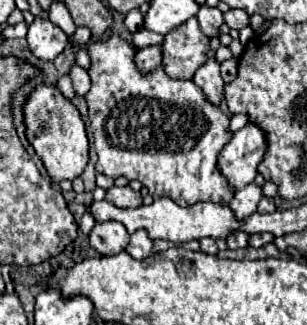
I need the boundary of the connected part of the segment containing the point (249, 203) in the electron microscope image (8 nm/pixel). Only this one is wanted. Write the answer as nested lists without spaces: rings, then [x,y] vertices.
[[[252,182],[252,184],[244,186],[242,190],[234,192],[234,198],[230,200],[228,206],[236,214],[236,218],[244,220],[244,218],[248,218],[248,214],[256,212],[256,206],[258,206],[260,198],[262,198],[262,188]]]

